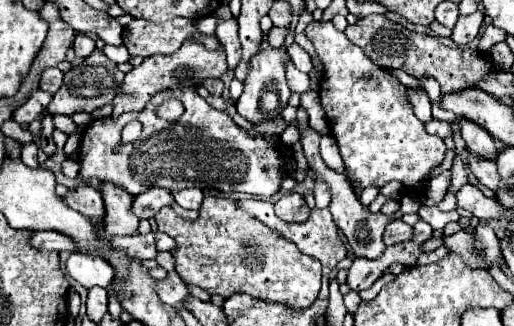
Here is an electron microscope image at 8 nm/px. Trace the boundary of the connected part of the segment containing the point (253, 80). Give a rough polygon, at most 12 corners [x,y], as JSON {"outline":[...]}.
{"outline":[[269,48],[251,60],[237,112],[261,124],[281,118],[291,96],[287,52]]}

